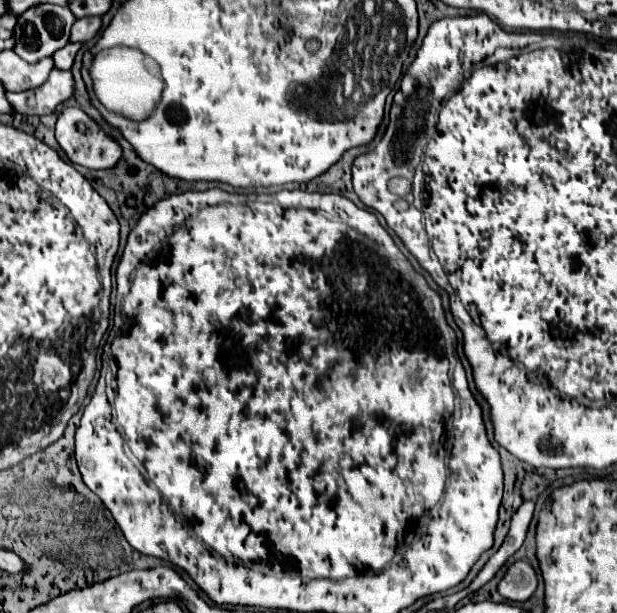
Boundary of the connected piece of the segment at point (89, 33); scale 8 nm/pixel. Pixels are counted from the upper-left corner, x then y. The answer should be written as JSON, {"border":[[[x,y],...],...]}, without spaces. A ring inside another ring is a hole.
{"border":[[[98,16],[80,18],[72,26],[70,42],[88,42],[88,40],[92,40],[96,36],[98,30],[100,30],[100,18]]]}

